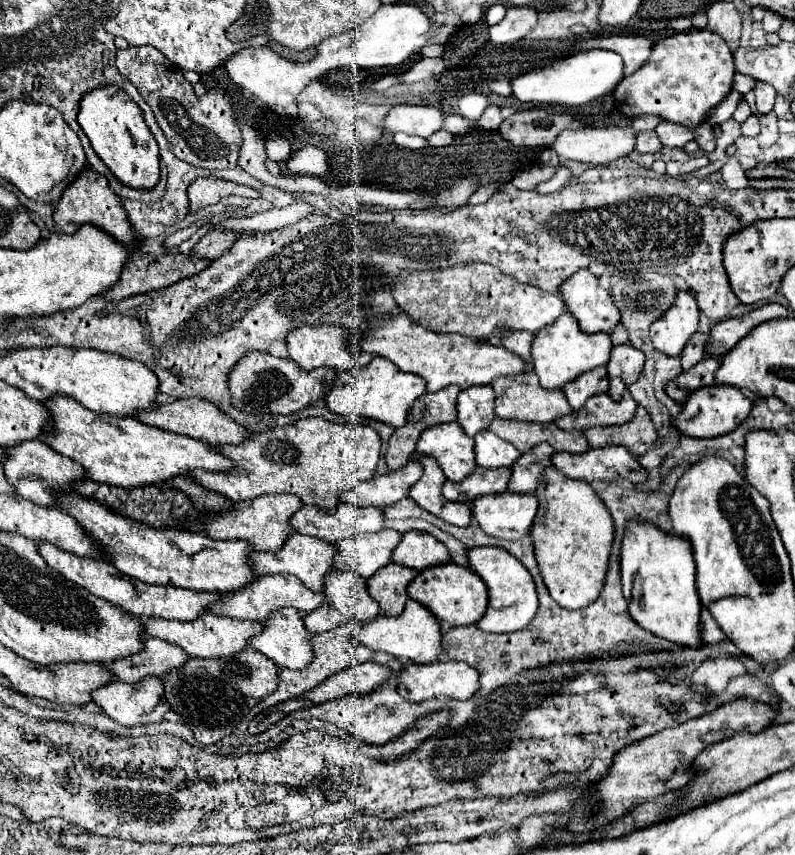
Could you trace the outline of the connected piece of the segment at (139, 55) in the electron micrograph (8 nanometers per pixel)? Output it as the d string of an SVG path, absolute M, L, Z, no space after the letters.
M129 48L117 50L119 72L133 82L145 102L153 108L155 120L163 130L169 148L177 158L201 168L231 168L237 166L243 144L241 128L235 120L233 100L219 86L207 90L203 96L193 92L193 86L183 78L177 64L171 64L157 48Z

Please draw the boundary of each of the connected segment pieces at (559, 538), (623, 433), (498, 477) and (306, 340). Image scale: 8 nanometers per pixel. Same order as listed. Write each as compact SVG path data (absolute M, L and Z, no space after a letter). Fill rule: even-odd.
M549 466L543 472L535 496L539 500L539 510L531 526L531 538L543 582L559 606L567 610L585 608L595 602L603 590L609 550L613 544L611 514L595 496L589 482L567 478L555 466Z
M637 406L635 416L627 424L611 428L587 428L583 434L591 448L621 444L633 456L641 456L643 452L647 452L647 448L653 448L655 442L655 428L643 406Z
M475 466L475 470L463 482L445 480L443 496L451 502L471 504L471 500L475 500L477 496L505 492L509 476L511 476L511 468L479 468L479 466Z
M329 324L301 326L287 334L287 352L289 352L289 358L303 370L327 366L327 368L333 368L335 372L341 372L341 370L351 370L367 364L371 356L347 352L347 336L351 336L351 330L343 326L329 326Z

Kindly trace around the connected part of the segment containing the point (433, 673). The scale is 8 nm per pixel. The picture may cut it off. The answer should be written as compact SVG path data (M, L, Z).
M459 660L431 662L431 664L405 664L399 674L399 682L397 682L397 692L409 702L419 702L419 700L435 698L435 696L469 700L477 690L479 690L477 670Z

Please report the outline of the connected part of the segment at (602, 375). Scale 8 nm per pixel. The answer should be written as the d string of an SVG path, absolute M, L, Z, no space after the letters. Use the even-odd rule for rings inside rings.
M593 368L593 370L587 370L583 372L581 376L577 376L575 380L567 382L563 386L563 392L571 404L571 408L577 412L585 400L589 396L595 396L595 394L603 394L607 392L609 388L609 378L607 378L607 370L605 368Z

